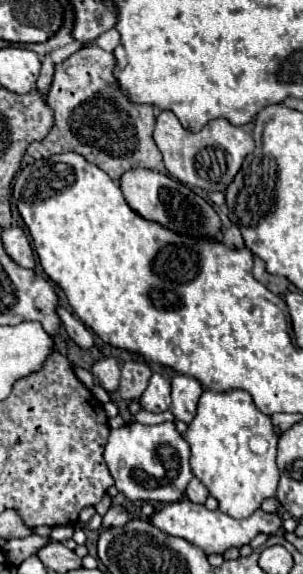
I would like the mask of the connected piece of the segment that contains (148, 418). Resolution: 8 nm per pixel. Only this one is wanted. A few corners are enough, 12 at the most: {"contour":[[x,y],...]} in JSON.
{"contour":[[141,409],[133,419],[145,425],[175,421],[171,411]]}

